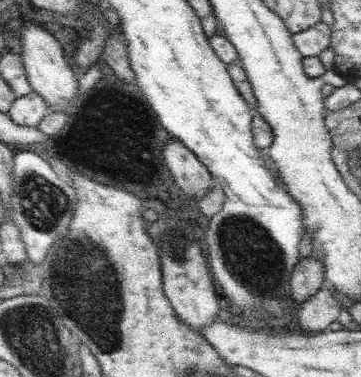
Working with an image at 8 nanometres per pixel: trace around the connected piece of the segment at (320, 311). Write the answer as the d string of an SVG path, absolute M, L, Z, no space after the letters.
M326 286L315 292L309 299L302 303L302 306L296 312L299 317L299 324L305 330L304 333L310 332L315 334L329 329L329 325L335 322L343 308L333 295L333 290Z

